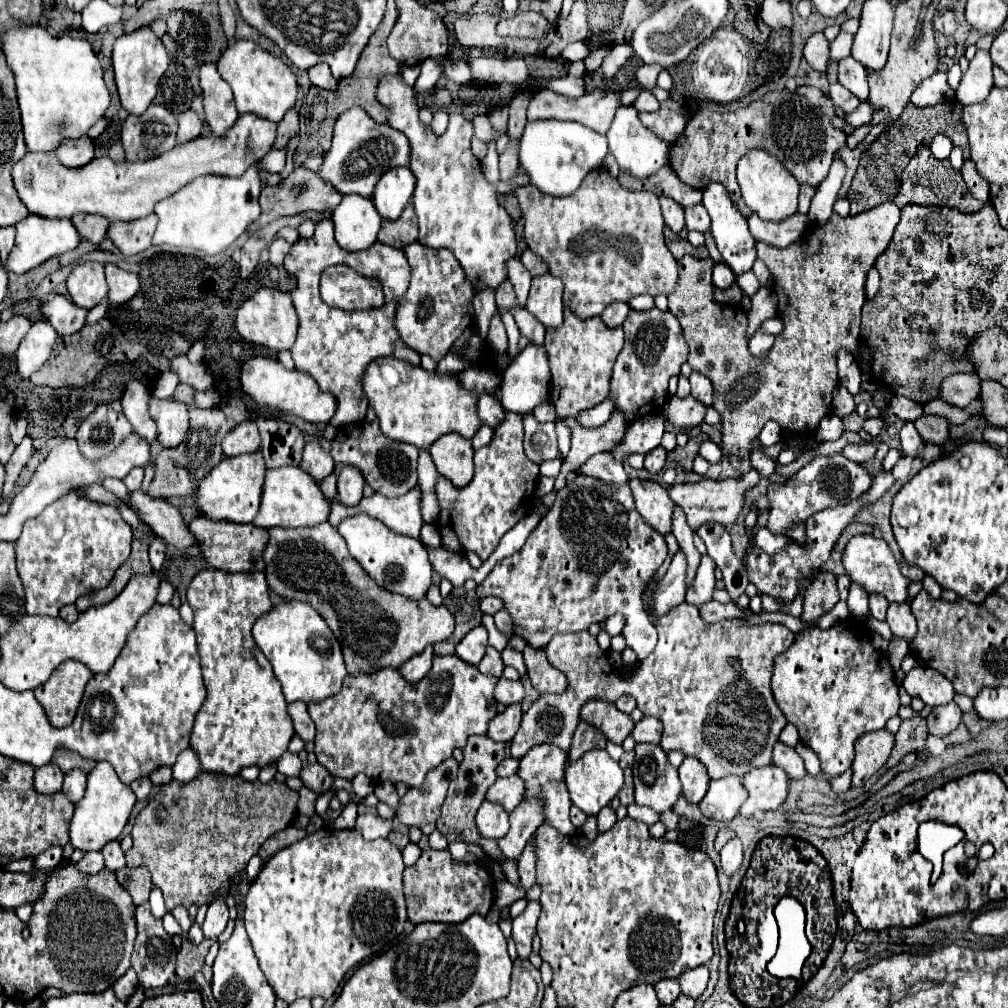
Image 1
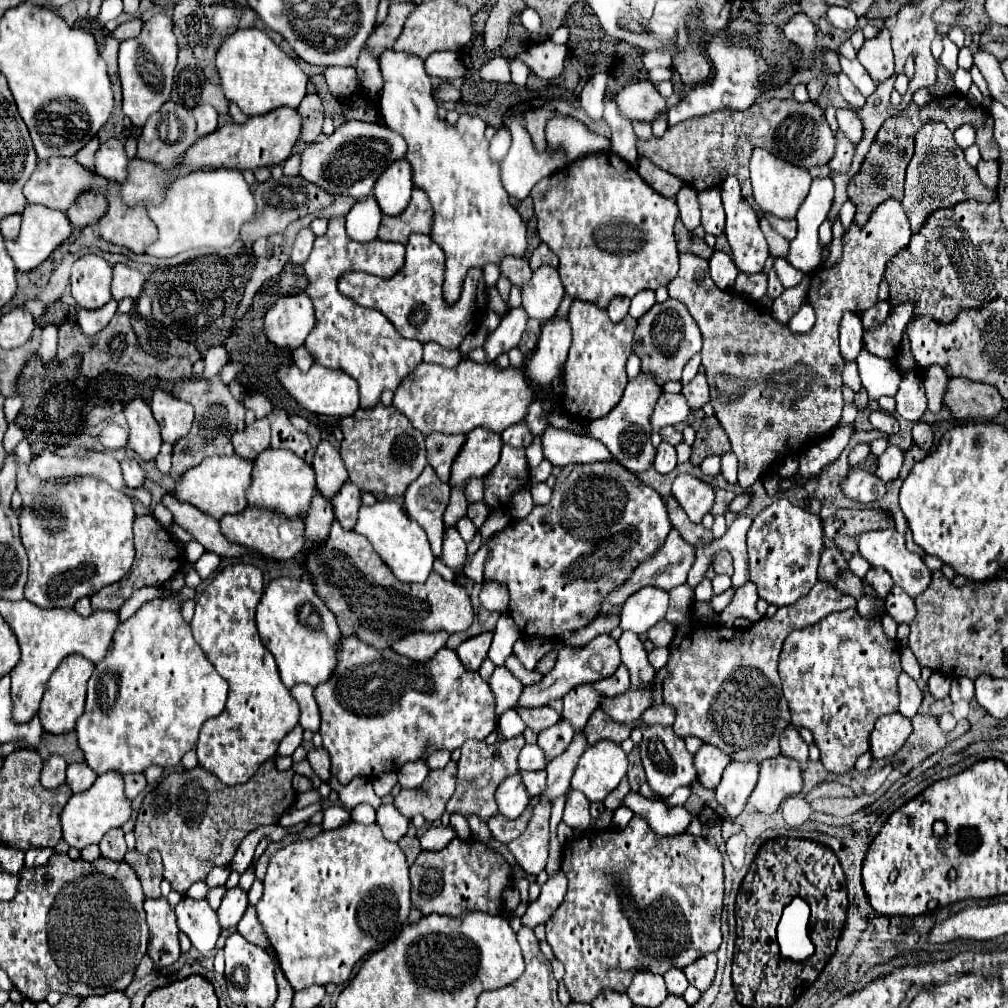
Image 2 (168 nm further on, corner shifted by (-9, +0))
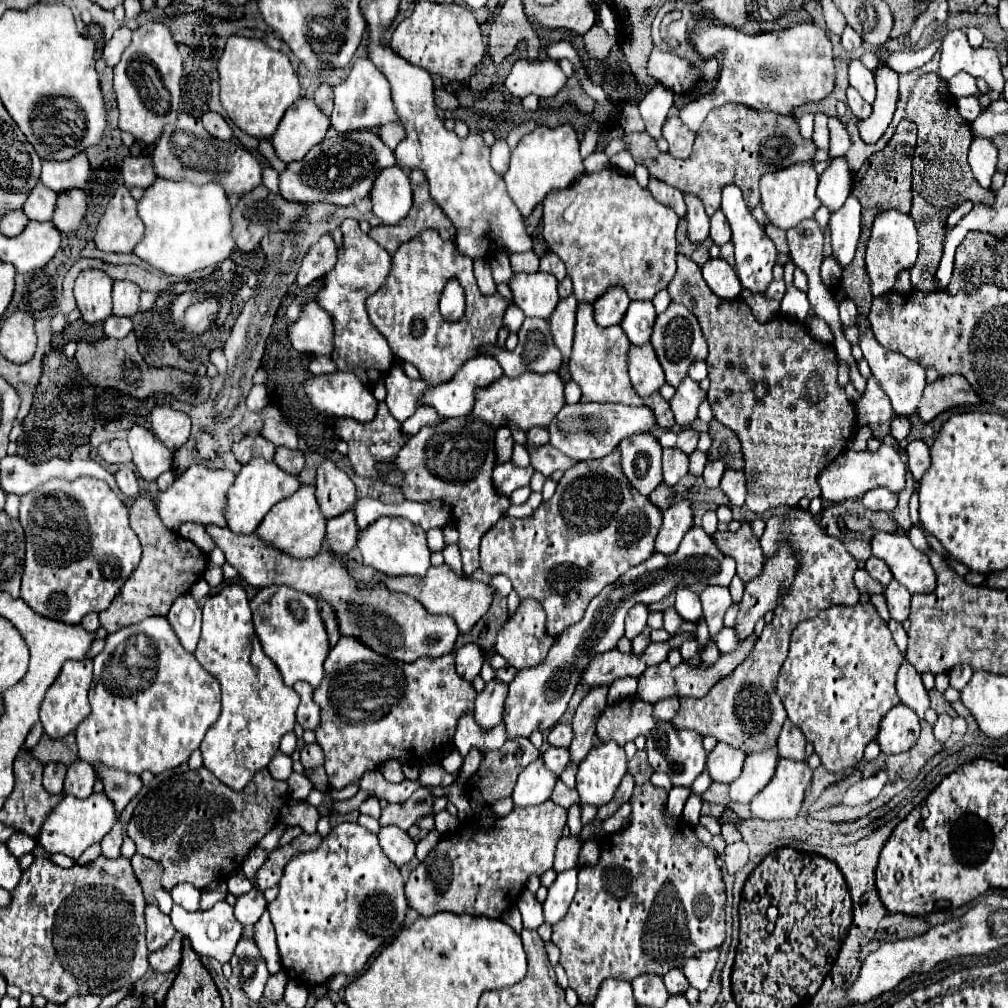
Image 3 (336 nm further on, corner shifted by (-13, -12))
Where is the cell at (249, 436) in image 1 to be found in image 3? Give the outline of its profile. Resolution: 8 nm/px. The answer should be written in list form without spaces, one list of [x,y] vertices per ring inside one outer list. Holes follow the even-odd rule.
[[[248,434],[248,436],[244,436],[240,442],[236,442],[232,446],[232,452],[234,452],[236,460],[242,466],[248,464],[252,458],[272,460],[274,458],[274,450],[276,450],[276,446],[270,440],[266,440],[264,436],[260,436],[260,434]]]

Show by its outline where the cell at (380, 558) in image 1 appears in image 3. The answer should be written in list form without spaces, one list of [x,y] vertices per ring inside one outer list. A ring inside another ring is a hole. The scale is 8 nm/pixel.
[[[384,516],[376,522],[372,522],[366,532],[358,532],[358,544],[356,550],[362,556],[362,564],[386,574],[386,576],[426,576],[430,568],[430,550],[426,544],[426,532],[412,524],[410,520],[404,520],[400,516]]]

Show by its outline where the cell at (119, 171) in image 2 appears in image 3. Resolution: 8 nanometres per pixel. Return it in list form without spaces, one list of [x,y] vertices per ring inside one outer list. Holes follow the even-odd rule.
[[[126,156],[120,164],[120,176],[128,188],[148,188],[156,180],[152,160],[148,156]]]

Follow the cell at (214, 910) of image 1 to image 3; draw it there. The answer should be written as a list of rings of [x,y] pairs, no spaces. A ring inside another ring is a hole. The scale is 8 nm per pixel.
[[[250,890],[248,894],[238,896],[234,904],[234,916],[242,926],[252,926],[258,922],[264,908],[266,908],[264,894],[260,890]]]

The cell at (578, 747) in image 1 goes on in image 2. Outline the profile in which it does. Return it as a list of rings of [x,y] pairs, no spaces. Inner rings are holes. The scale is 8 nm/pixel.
[[[596,708],[584,728],[584,734],[588,736],[588,744],[596,744],[598,740],[614,740],[614,742],[624,742],[626,738],[630,738],[632,728],[636,726],[644,726],[644,720],[638,718],[636,722],[630,724],[616,724],[616,720],[612,720],[602,708]]]

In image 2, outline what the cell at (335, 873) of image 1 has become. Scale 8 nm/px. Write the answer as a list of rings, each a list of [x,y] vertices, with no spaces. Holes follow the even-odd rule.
[[[348,822],[334,830],[324,830],[312,840],[296,840],[284,846],[270,858],[264,896],[256,908],[280,968],[294,990],[312,984],[344,984],[350,980],[354,964],[378,946],[394,940],[398,928],[408,918],[410,878],[406,856],[396,842],[384,838],[376,824],[364,826]]]

